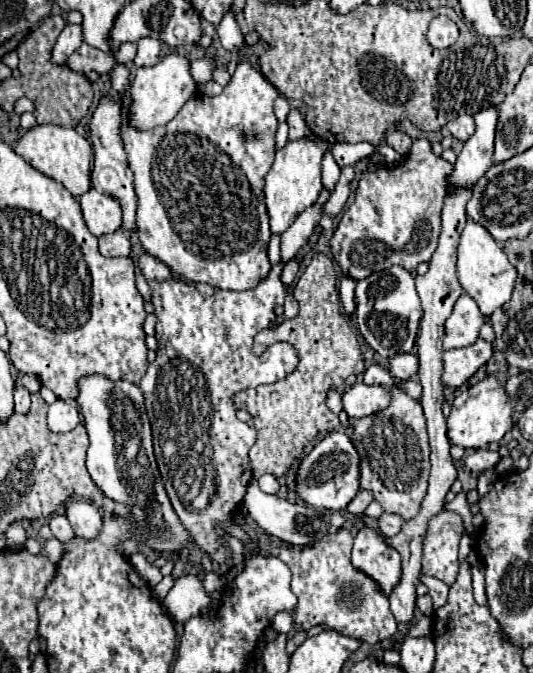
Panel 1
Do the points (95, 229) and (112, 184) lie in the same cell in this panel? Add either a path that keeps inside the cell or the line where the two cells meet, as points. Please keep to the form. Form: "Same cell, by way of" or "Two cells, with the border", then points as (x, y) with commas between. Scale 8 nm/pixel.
Two cells, with the border (91, 188), (94, 188), (98, 193), (109, 195), (118, 201), (124, 216), (122, 227)

